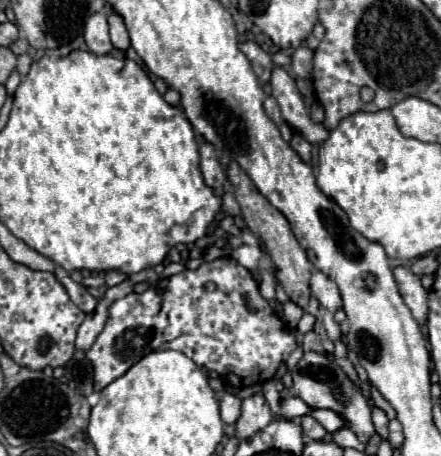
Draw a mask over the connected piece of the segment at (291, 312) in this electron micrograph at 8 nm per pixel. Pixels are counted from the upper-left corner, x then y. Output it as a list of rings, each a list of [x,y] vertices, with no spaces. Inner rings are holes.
[[[287,300],[287,302],[283,304],[283,316],[285,316],[285,322],[287,322],[289,328],[297,328],[297,322],[301,320],[303,310],[301,310],[295,302]]]

